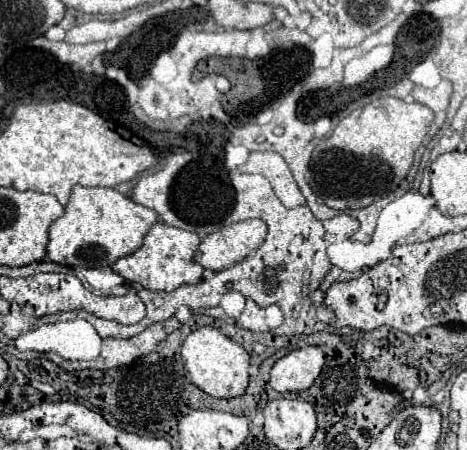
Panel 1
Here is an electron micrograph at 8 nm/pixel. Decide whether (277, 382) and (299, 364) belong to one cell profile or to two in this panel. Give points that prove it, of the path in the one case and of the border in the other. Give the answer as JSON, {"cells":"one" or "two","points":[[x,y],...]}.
{"cells":"one","points":[[287,372]]}

